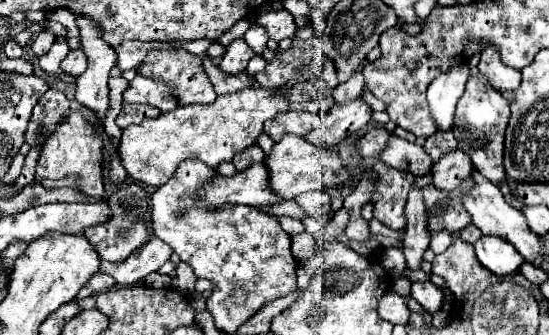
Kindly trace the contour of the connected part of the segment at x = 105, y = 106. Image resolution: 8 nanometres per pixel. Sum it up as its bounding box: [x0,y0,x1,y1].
[75,16,117,124]

